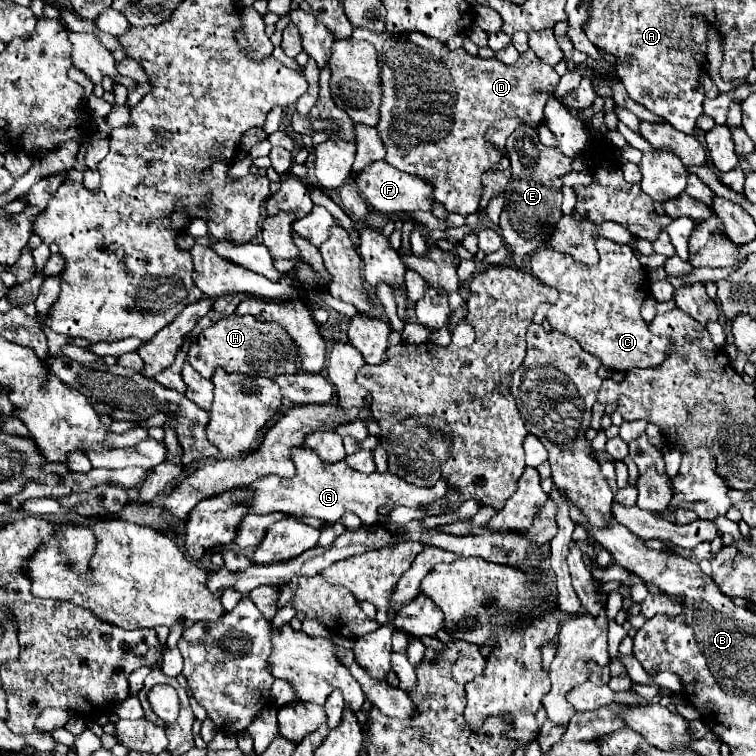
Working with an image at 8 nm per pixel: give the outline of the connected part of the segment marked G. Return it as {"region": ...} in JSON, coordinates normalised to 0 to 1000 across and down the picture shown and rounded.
{"region":[[[396,593],[396,595],[388,595],[388,611],[390,611],[390,619],[393,619],[393,627],[390,632],[369,632],[369,630],[358,630],[358,632],[345,632],[343,638],[335,638],[332,643],[324,643],[324,646],[332,646],[337,648],[332,664],[329,664],[329,672],[332,677],[337,680],[358,680],[358,677],[377,677],[382,683],[390,683],[390,685],[398,685],[398,683],[417,683],[417,685],[425,685],[425,688],[433,688],[433,690],[448,690],[451,683],[456,677],[467,677],[478,685],[480,696],[496,696],[504,690],[504,680],[501,680],[501,672],[504,669],[538,669],[538,672],[560,672],[565,667],[573,667],[583,659],[589,659],[591,653],[591,638],[581,635],[573,646],[552,646],[546,640],[538,640],[536,635],[530,635],[528,630],[517,627],[517,624],[493,624],[493,627],[483,627],[483,624],[472,624],[467,619],[459,616],[459,611],[446,611],[446,614],[427,614],[419,601],[409,593]]]}

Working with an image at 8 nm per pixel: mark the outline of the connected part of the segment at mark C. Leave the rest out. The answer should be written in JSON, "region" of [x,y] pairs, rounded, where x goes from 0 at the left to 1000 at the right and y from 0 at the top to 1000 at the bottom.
{"region":[[[792,315],[790,317],[790,333],[792,333],[795,344],[787,352],[763,347],[755,339],[739,336],[737,331],[729,331],[729,328],[710,331],[700,341],[702,362],[713,373],[739,384],[739,397],[726,407],[724,426],[729,429],[731,437],[761,447],[774,466],[790,471],[795,476],[795,481],[808,492],[829,492],[829,489],[835,489],[840,484],[845,484],[845,487],[872,484],[877,479],[877,474],[880,474],[880,463],[885,460],[885,452],[880,447],[864,444],[858,439],[853,423],[848,421],[848,402],[858,392],[858,362],[856,362],[856,357],[848,352],[848,347],[843,344],[843,339],[835,333],[832,325],[816,323],[811,317]]]}

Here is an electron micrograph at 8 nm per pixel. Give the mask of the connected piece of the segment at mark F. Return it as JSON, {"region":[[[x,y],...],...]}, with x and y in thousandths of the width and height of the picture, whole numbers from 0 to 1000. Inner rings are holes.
{"region":[[[493,214],[491,220],[485,220],[475,235],[475,254],[478,259],[501,280],[522,280],[522,283],[533,283],[533,280],[546,280],[546,278],[573,278],[575,272],[575,246],[562,238],[562,235],[552,235],[546,230],[522,225],[520,220],[512,220],[512,214]]]}

